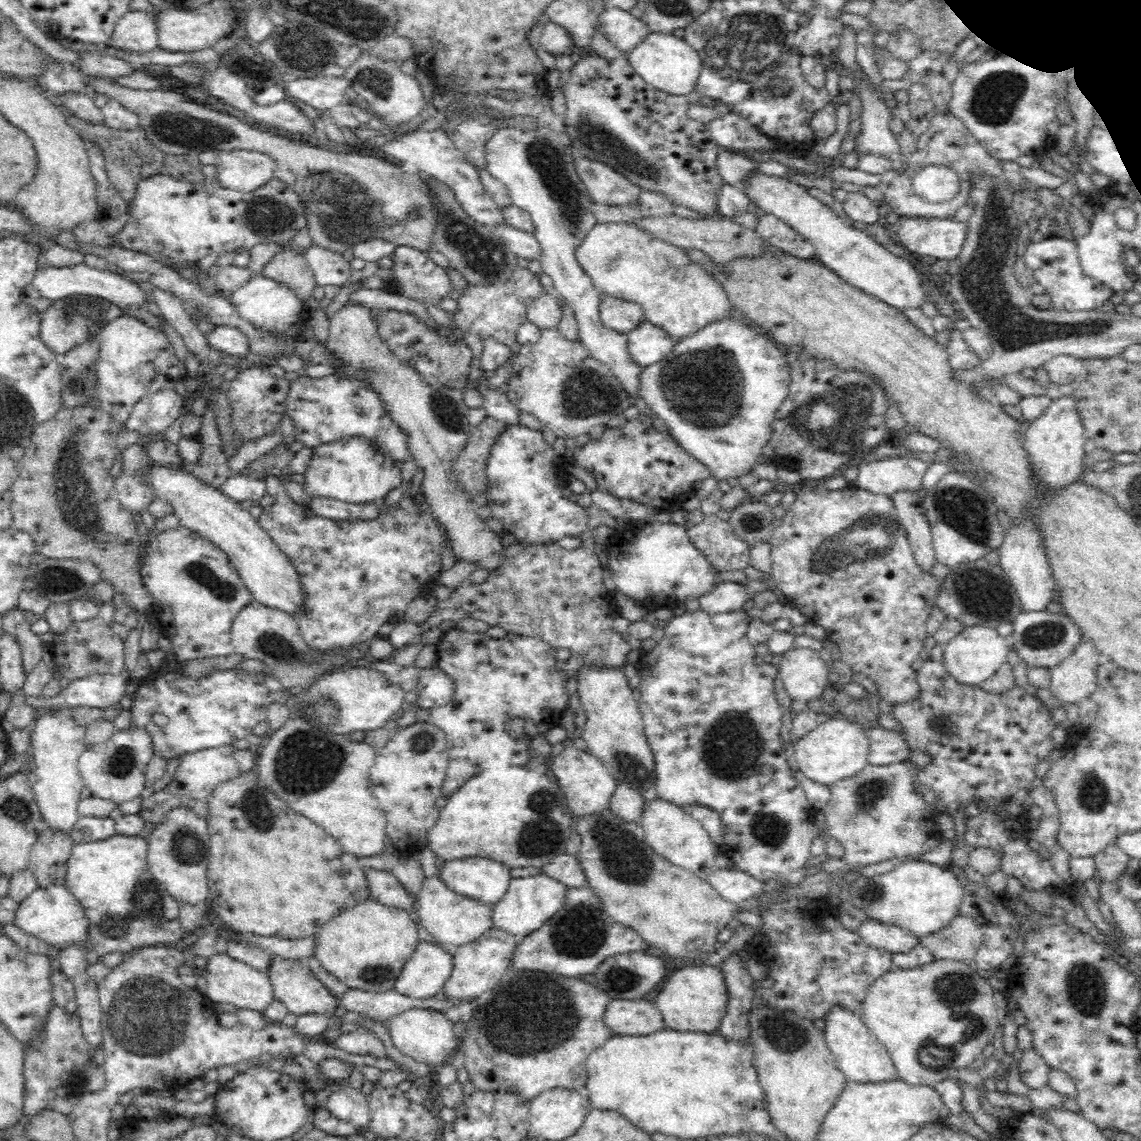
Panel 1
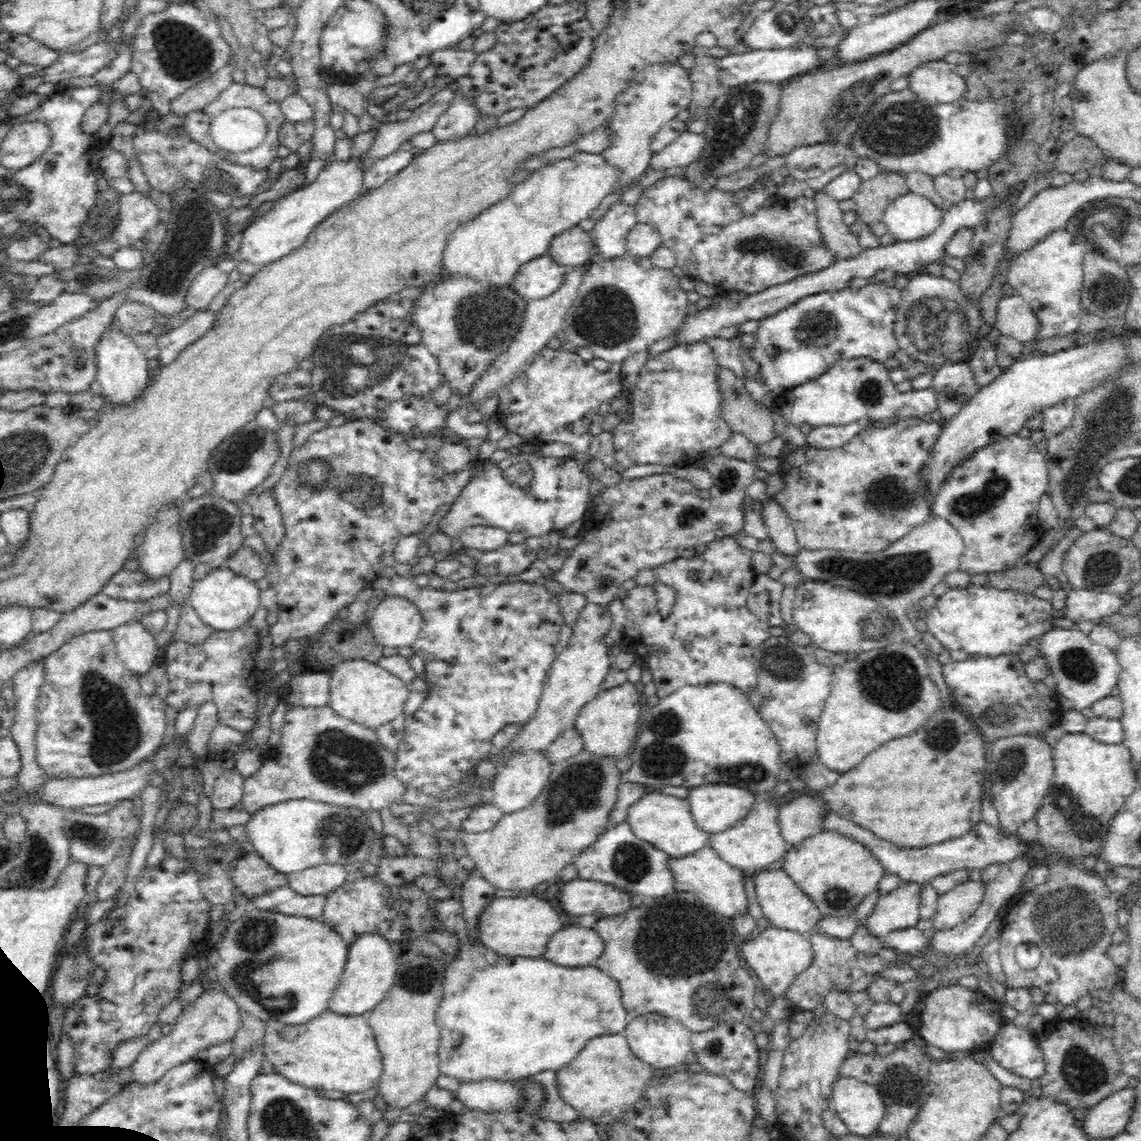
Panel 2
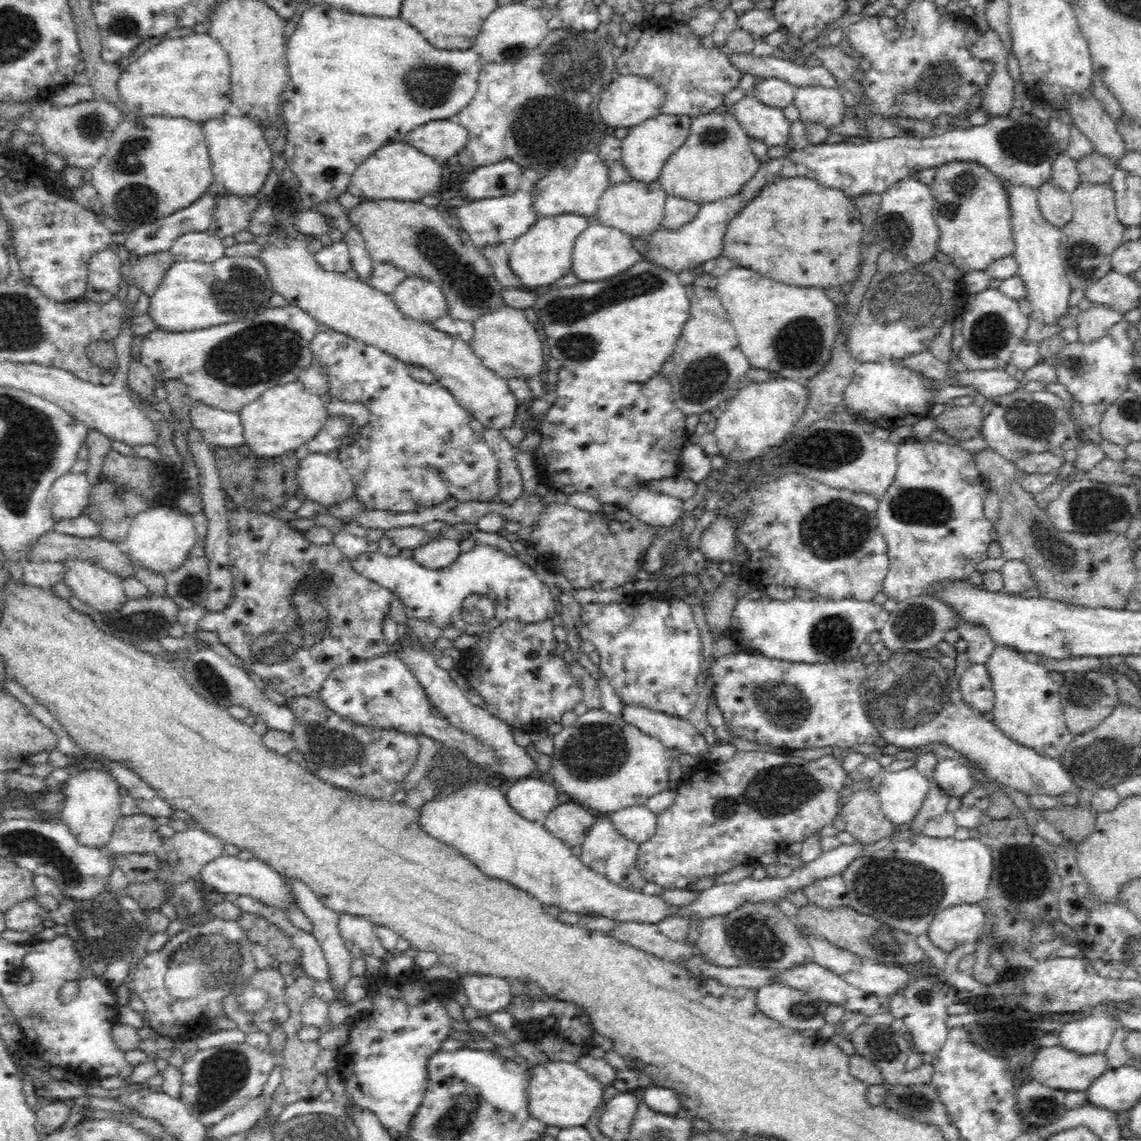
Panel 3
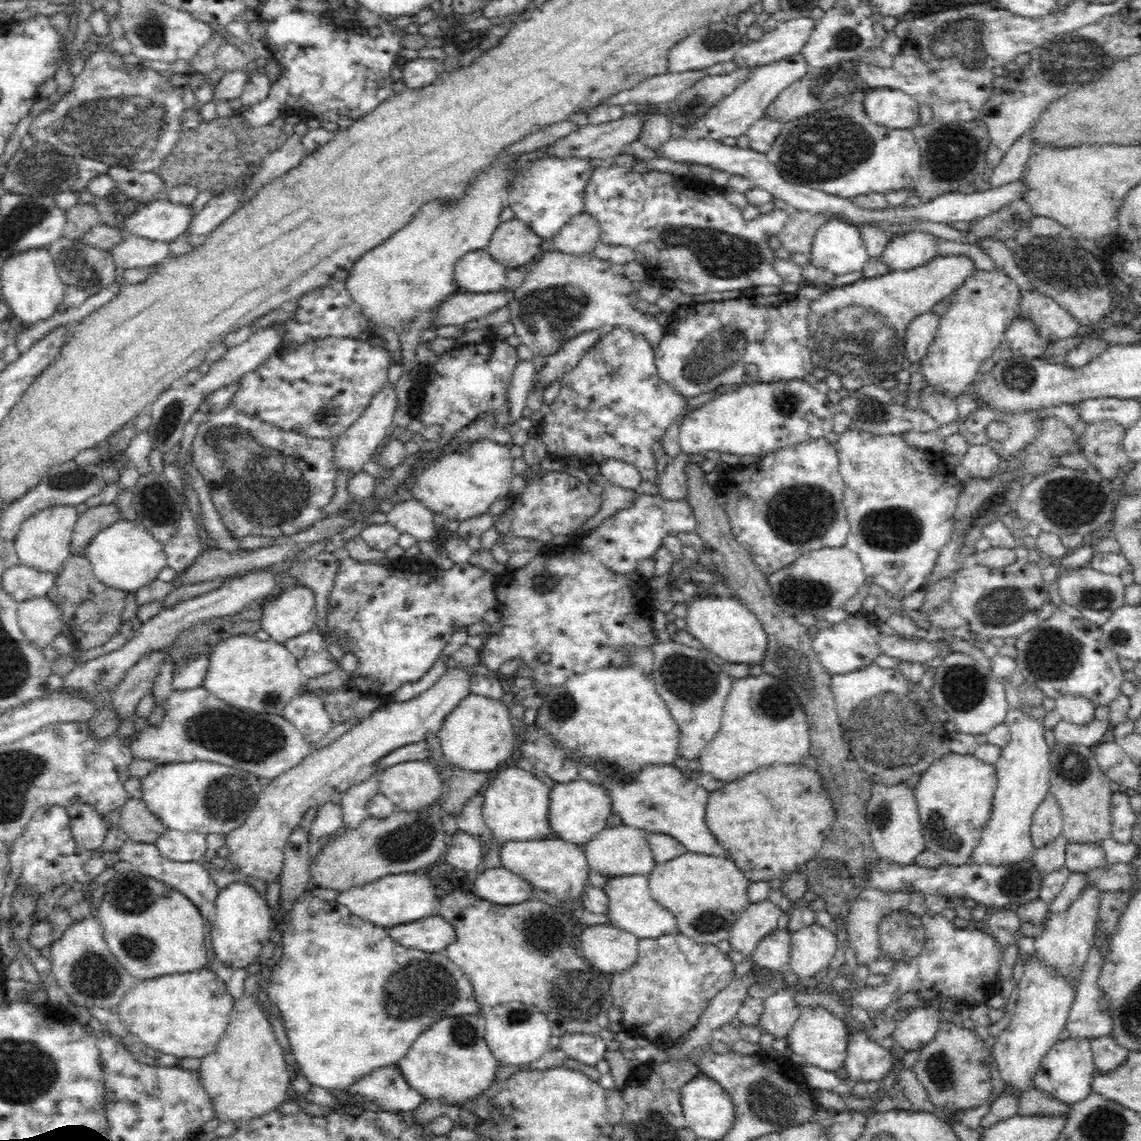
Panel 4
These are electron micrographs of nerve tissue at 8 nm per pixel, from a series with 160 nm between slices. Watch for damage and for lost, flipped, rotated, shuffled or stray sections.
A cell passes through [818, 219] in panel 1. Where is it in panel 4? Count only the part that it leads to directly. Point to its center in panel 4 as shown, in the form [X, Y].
[160, 220]

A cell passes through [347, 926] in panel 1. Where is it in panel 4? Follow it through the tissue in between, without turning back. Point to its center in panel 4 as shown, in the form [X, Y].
[705, 892]

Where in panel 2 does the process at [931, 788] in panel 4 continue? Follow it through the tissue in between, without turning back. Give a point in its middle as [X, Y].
[1091, 779]

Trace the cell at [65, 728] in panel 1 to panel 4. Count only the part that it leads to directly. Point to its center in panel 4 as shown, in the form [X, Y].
[1023, 771]

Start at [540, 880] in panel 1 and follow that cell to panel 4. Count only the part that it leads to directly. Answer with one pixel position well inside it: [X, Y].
[516, 803]

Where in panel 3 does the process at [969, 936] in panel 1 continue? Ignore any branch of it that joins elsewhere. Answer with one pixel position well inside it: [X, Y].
[148, 274]

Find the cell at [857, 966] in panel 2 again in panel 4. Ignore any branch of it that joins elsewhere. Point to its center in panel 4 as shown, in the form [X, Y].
[663, 994]

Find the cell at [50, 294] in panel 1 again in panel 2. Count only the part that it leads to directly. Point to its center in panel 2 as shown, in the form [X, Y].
[1050, 211]

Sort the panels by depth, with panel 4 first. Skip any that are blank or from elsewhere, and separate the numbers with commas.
4, 3, 2, 1

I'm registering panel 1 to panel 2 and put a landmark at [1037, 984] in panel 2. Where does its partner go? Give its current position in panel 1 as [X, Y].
[179, 1075]

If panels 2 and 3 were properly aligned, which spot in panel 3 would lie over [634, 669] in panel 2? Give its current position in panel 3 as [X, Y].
[552, 401]

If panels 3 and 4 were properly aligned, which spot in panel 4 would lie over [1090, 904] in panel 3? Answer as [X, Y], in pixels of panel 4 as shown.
[1020, 117]

